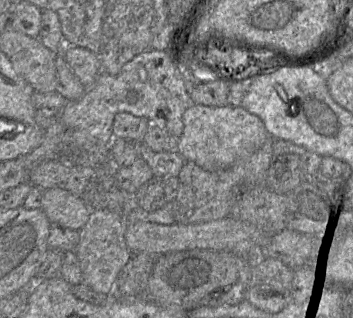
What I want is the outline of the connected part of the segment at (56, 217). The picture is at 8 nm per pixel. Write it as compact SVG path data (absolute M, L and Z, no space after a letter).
M58 187L43 190L41 209L50 222L74 230L85 225L91 212L81 198Z

